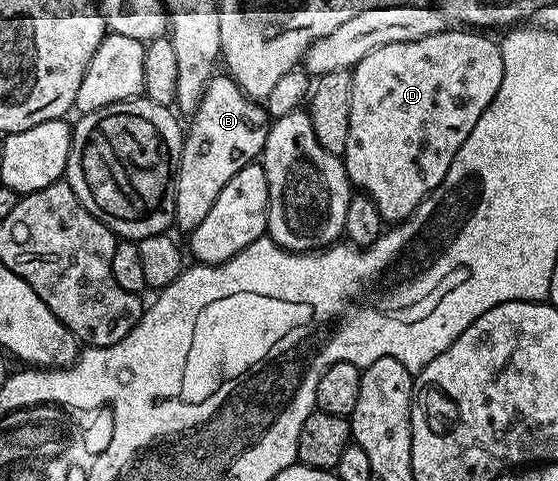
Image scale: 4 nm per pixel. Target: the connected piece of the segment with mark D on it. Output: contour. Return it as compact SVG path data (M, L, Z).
M447 30L416 41L393 42L392 45L380 46L379 49L373 50L372 54L368 54L350 72L352 110L348 114L348 146L344 153L346 177L357 191L364 192L372 198L376 210L380 210L383 221L401 222L408 219L420 206L420 202L424 202L424 198L428 198L428 194L432 194L432 190L436 190L436 186L440 186L440 182L444 182L444 174L448 174L448 166L452 166L452 158L456 158L460 146L464 146L468 134L472 134L476 122L480 122L480 114L484 114L484 110L488 110L492 98L496 98L496 90L500 90L500 82L504 78L504 58L499 41L497 39L489 40L486 37L489 35L478 30L456 31L460 32Z

